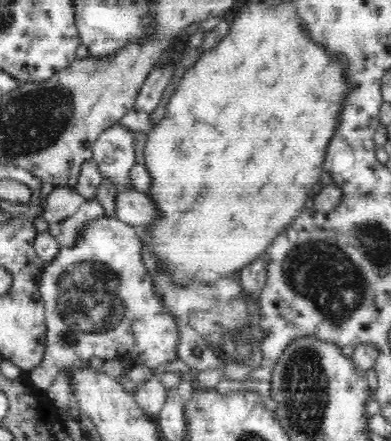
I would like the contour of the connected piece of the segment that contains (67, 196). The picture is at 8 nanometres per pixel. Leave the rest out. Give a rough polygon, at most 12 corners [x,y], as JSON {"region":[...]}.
{"region":[[54,187],[43,218],[59,223],[87,201],[75,187]]}

